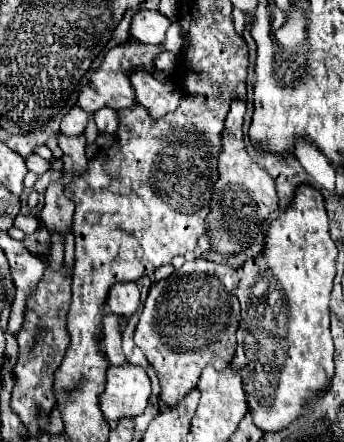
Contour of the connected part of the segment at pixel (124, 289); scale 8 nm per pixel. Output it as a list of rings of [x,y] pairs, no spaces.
[[[119,282],[109,292],[109,310],[117,316],[131,316],[139,308],[139,288],[135,282]]]

